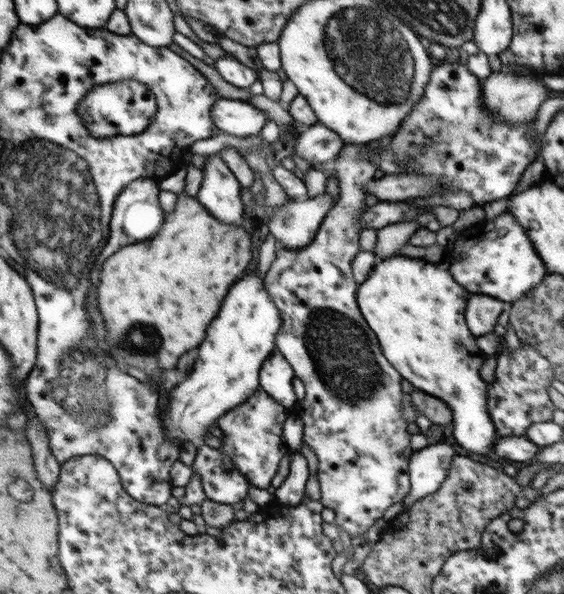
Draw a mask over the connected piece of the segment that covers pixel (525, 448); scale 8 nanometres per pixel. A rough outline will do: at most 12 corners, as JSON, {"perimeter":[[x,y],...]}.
{"perimeter":[[497,437],[495,458],[528,465],[541,446],[526,437]]}

